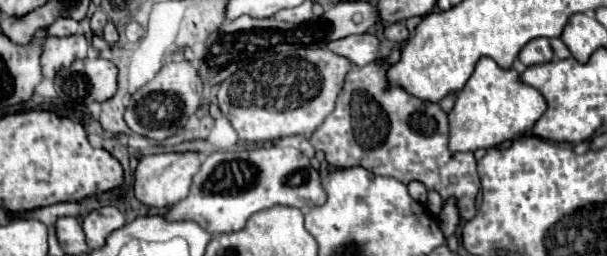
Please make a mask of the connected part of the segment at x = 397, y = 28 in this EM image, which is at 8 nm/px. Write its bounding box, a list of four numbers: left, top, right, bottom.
[384,23,410,43]

